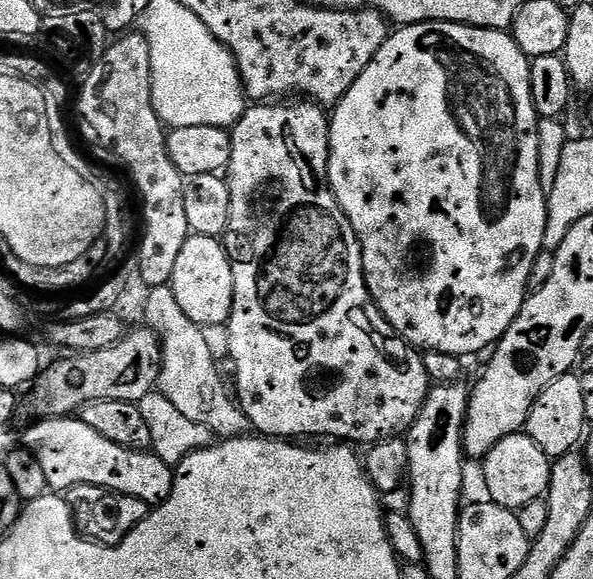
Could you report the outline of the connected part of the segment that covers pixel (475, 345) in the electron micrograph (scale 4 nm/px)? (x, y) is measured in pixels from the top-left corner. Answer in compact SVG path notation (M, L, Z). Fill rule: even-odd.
M429 22L429 23L411 23L411 24L409 24L409 25L402 25L402 26L399 26L399 27L398 27L398 28L397 28L397 30L395 30L395 31L398 31L398 32L396 32L396 33L395 33L395 35L394 35L394 32L393 32L393 34L391 34L391 35L390 35L390 36L389 36L389 37L387 37L387 38L386 38L386 40L385 40L385 41L384 41L384 45L383 45L383 46L382 46L382 48L380 48L380 50L379 50L379 51L378 51L378 52L377 52L377 53L376 53L376 57L372 57L372 61L371 61L371 62L370 62L370 63L369 63L369 65L367 65L367 66L366 66L366 68L365 68L365 69L364 69L364 73L360 73L360 77L359 77L359 78L358 78L358 80L356 80L356 82L354 82L354 84L352 84L352 85L351 85L351 86L350 86L350 88L349 88L349 89L348 89L348 93L344 93L344 97L343 97L343 98L342 98L342 99L339 99L339 100L338 100L338 102L337 102L337 104L336 104L336 106L335 106L335 107L334 107L334 108L333 108L333 111L334 111L334 110L335 110L335 111L334 111L334 115L333 115L333 111L332 111L332 114L331 114L331 115L330 115L330 116L329 116L329 120L330 120L330 159L329 159L329 161L328 161L328 162L327 162L327 163L326 163L326 177L327 177L327 180L328 180L328 182L329 182L329 185L330 185L330 191L331 191L331 193L333 193L333 194L334 194L334 199L335 199L335 201L337 201L337 202L338 202L338 207L339 207L339 208L340 208L340 209L341 209L341 210L342 210L342 212L343 212L343 213L344 213L344 214L346 214L346 219L347 219L347 220L348 220L348 221L349 221L349 222L350 222L350 228L351 228L351 229L353 229L353 231L354 231L354 237L355 237L355 240L356 240L356 243L357 243L357 246L359 246L359 245L360 245L360 246L362 246L362 259L361 259L361 255L360 255L360 266L361 266L361 269L362 269L362 275L363 275L363 277L364 277L364 278L365 278L365 279L366 279L366 287L367 287L367 288L368 288L368 289L369 289L369 291L370 291L370 297L371 297L371 299L373 299L373 300L374 300L374 303L375 303L375 304L376 304L376 306L377 306L377 307L378 307L378 314L379 314L379 316L381 316L381 318L382 318L382 319L383 319L383 320L385 320L385 322L386 322L386 323L387 323L387 324L388 324L388 327L389 327L389 323L388 323L388 322L390 322L390 327L391 327L391 328L390 328L390 327L389 327L389 330L390 330L390 331L391 331L391 332L393 332L393 334L394 334L394 335L395 335L395 336L397 336L397 338L399 338L399 339L401 339L401 340L402 340L402 342L403 342L403 343L405 343L405 344L407 344L407 345L409 345L409 346L411 346L411 347L413 347L413 348L415 348L415 349L421 349L421 350L422 350L422 351L423 351L423 352L426 352L426 351L439 351L439 353L440 353L440 354L442 354L442 355L474 355L474 354L476 354L476 353L477 353L477 351L482 351L482 350L484 350L484 349L485 349L485 347L487 347L487 349L490 349L490 348L493 348L493 347L494 347L494 346L495 346L495 344L497 344L497 343L498 343L498 342L499 342L499 340L501 340L501 337L502 337L502 334L503 334L503 333L504 333L504 332L505 332L505 331L507 331L507 329L508 329L508 328L510 328L510 326L511 326L511 325L512 325L512 321L516 321L516 317L517 317L517 316L518 316L518 314L519 314L519 313L520 313L520 309L521 309L521 308L522 308L522 306L523 306L523 305L525 305L525 304L526 304L526 300L527 300L527 298L528 298L528 290L527 290L527 291L526 291L526 286L528 286L528 285L529 285L529 283L530 283L530 274L532 274L532 273L533 273L533 271L534 271L534 262L536 262L536 261L537 261L537 259L538 259L538 254L540 254L540 253L541 253L541 254L543 254L543 251L544 251L544 248L543 248L543 246L542 246L542 242L543 242L543 241L544 241L544 237L545 237L545 236L546 236L546 201L547 201L547 198L548 198L548 195L547 195L547 192L546 192L546 191L545 191L545 190L544 190L544 183L543 183L543 187L542 187L542 179L541 179L541 177L540 177L540 176L538 176L538 170L539 170L539 169L540 169L540 159L530 159L530 163L526 163L526 175L522 175L522 179L518 179L518 183L494 183L494 175L490 175L490 183L486 183L486 179L482 179L482 167L478 167L478 159L470 159L470 155L462 155L462 135L458 135L458 127L454 127L454 123L455 123L455 120L454 120L454 119L450 119L450 115L451 115L451 113L452 113L452 112L453 112L453 111L446 111L446 79L442 79L442 71L438 71L438 63L434 63L434 59L429 59L429 30L430 30L430 29L431 29L431 28L432 28L432 26L433 26L433 24L432 24L432 23L431 23L431 22Z

